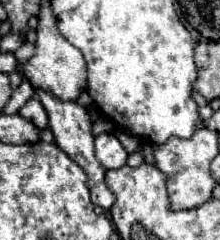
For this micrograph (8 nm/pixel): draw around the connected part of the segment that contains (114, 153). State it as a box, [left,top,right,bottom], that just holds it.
[95,133,127,169]

